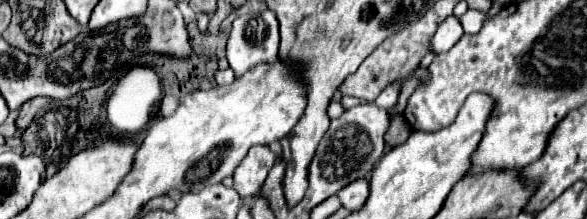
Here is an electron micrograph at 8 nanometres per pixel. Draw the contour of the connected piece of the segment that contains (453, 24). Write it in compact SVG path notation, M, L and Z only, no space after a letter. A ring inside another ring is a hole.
M449 16L449 18L439 26L439 30L435 32L435 36L433 36L433 40L431 40L431 48L433 48L433 52L437 52L437 54L447 52L449 48L453 48L453 46L459 42L461 36L463 36L463 26L461 26L459 18L457 18L457 16Z

